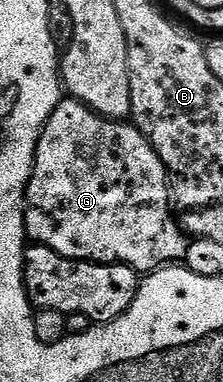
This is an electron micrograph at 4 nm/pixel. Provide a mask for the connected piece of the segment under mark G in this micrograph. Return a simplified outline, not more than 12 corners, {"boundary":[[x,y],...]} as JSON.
{"boundary":[[63,99],[26,236],[146,275],[186,256],[137,125]]}

